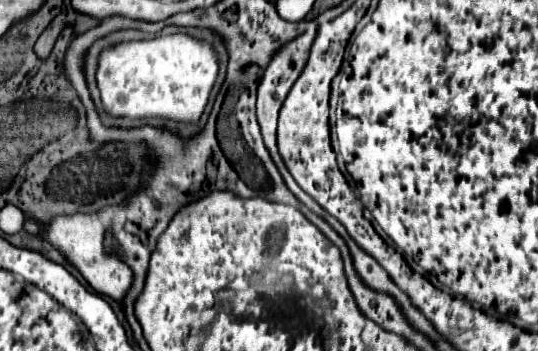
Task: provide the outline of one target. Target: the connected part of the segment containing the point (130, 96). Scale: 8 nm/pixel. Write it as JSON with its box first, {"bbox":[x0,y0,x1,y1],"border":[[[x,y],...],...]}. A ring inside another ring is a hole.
{"bbox":[96,33,218,121],"border":[[[178,33],[104,49],[96,79],[102,103],[114,117],[168,117],[178,121],[198,121],[206,107],[216,73],[218,57],[214,49],[204,41]]]}

